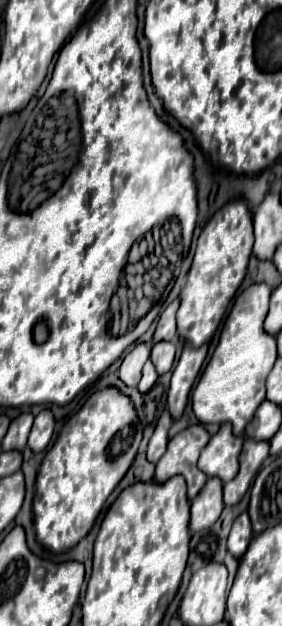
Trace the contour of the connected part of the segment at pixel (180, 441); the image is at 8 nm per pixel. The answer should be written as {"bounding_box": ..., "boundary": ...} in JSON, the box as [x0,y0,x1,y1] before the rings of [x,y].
{"bounding_box":[155,424,211,500],"boundary":[[[203,424],[189,426],[183,432],[179,432],[175,438],[171,438],[165,456],[157,462],[155,480],[163,484],[169,478],[181,474],[187,480],[189,500],[193,500],[207,482],[207,476],[197,468],[197,460],[201,448],[207,446],[209,438],[211,436]]]}

